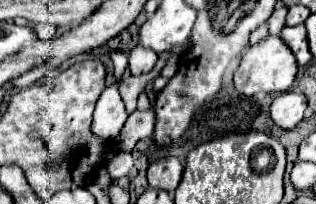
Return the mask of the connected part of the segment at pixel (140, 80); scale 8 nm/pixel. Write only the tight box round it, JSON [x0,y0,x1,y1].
[119,74,151,114]

